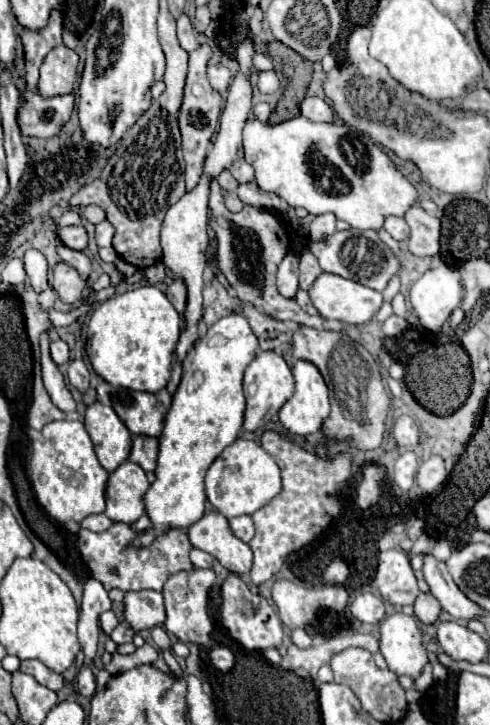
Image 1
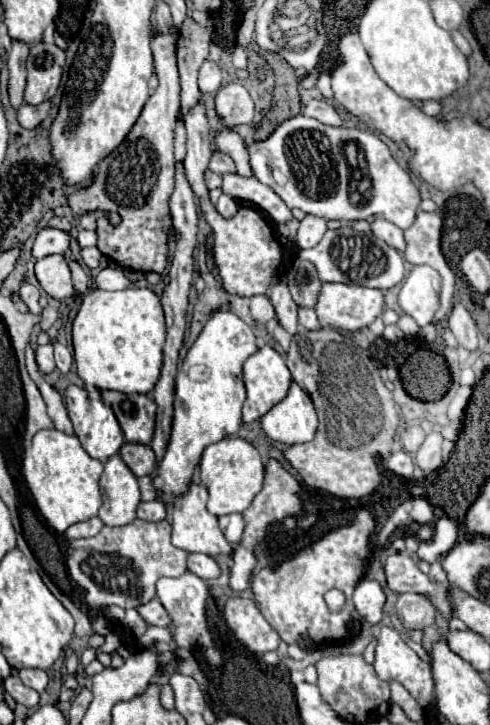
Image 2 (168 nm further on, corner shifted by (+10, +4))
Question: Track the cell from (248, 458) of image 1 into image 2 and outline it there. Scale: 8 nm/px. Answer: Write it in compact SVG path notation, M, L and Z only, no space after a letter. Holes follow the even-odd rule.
M224 438L208 446L200 462L200 482L208 488L208 512L214 516L244 512L264 486L264 464L258 450L242 438Z

